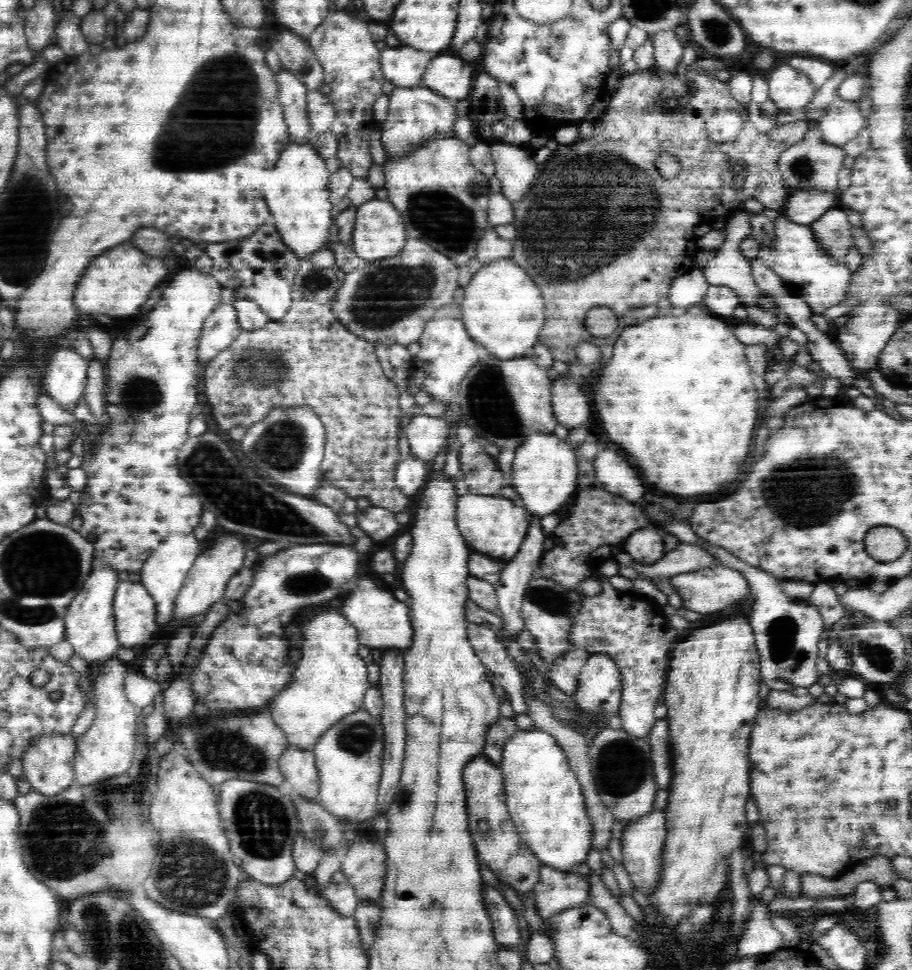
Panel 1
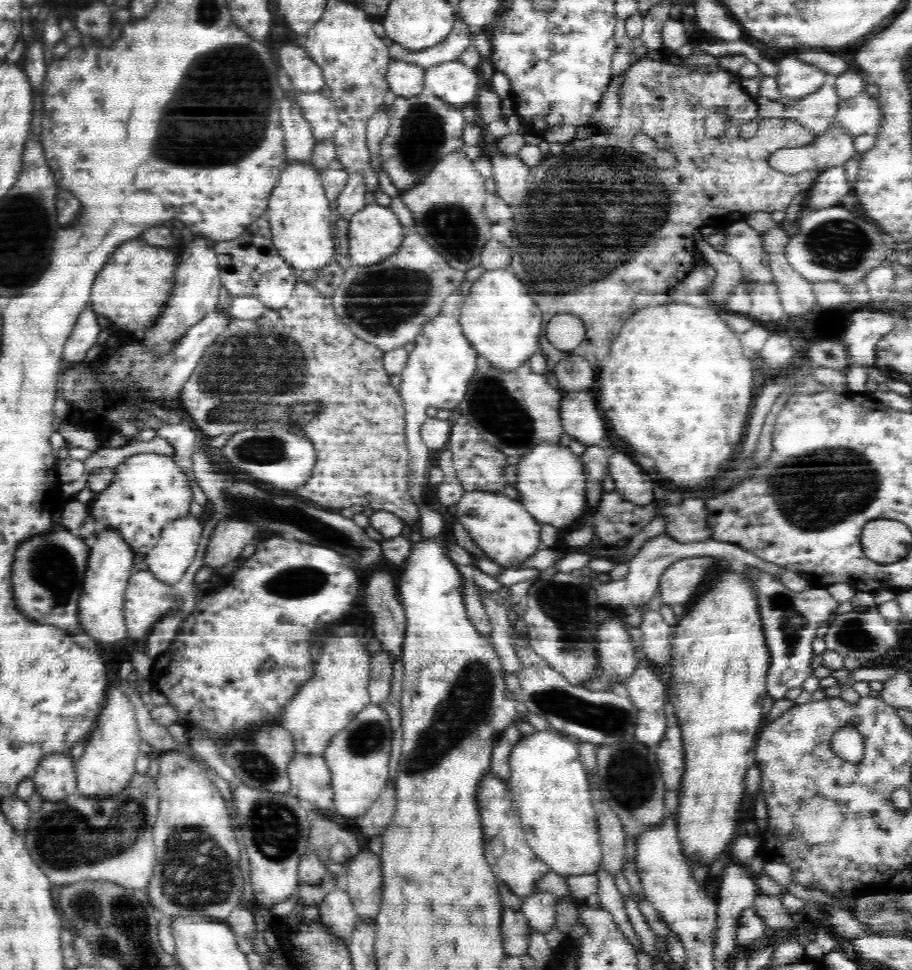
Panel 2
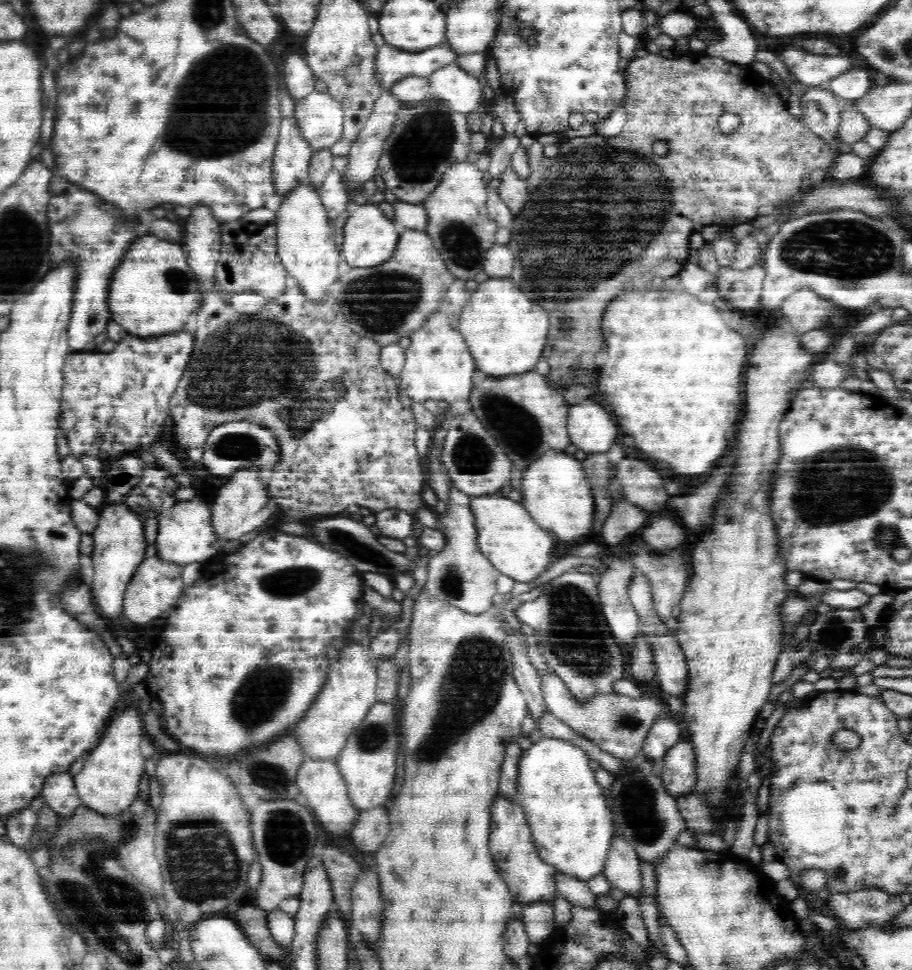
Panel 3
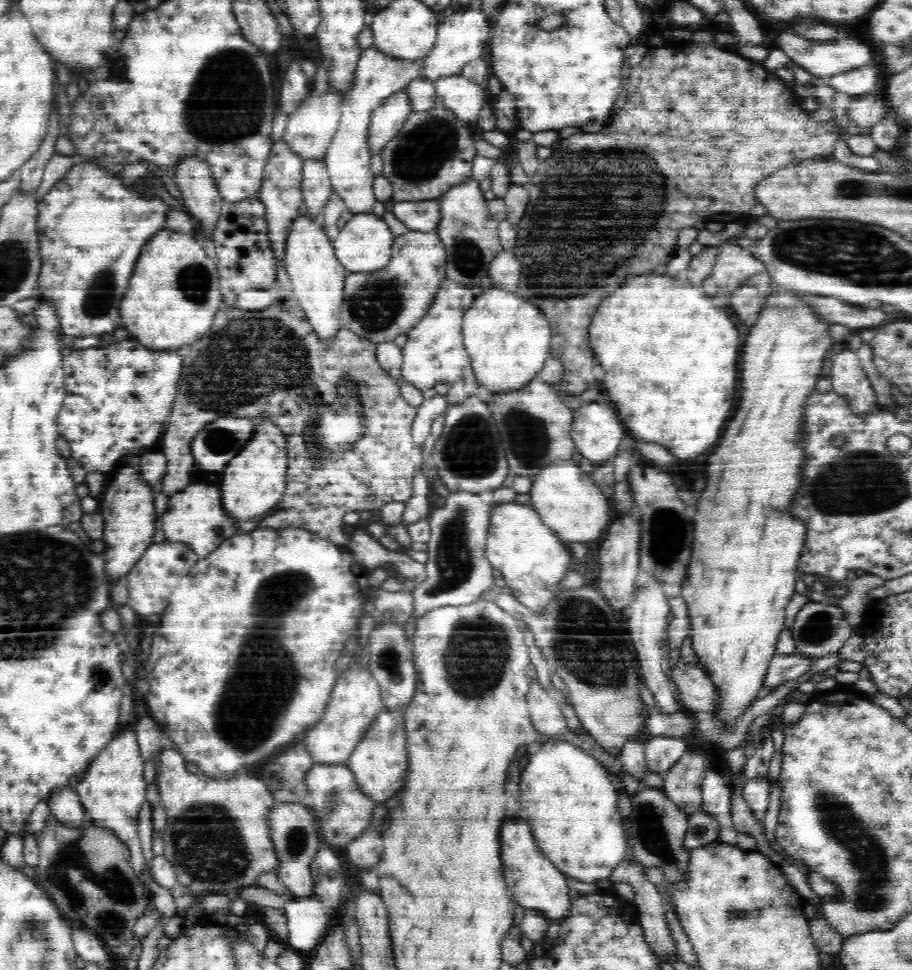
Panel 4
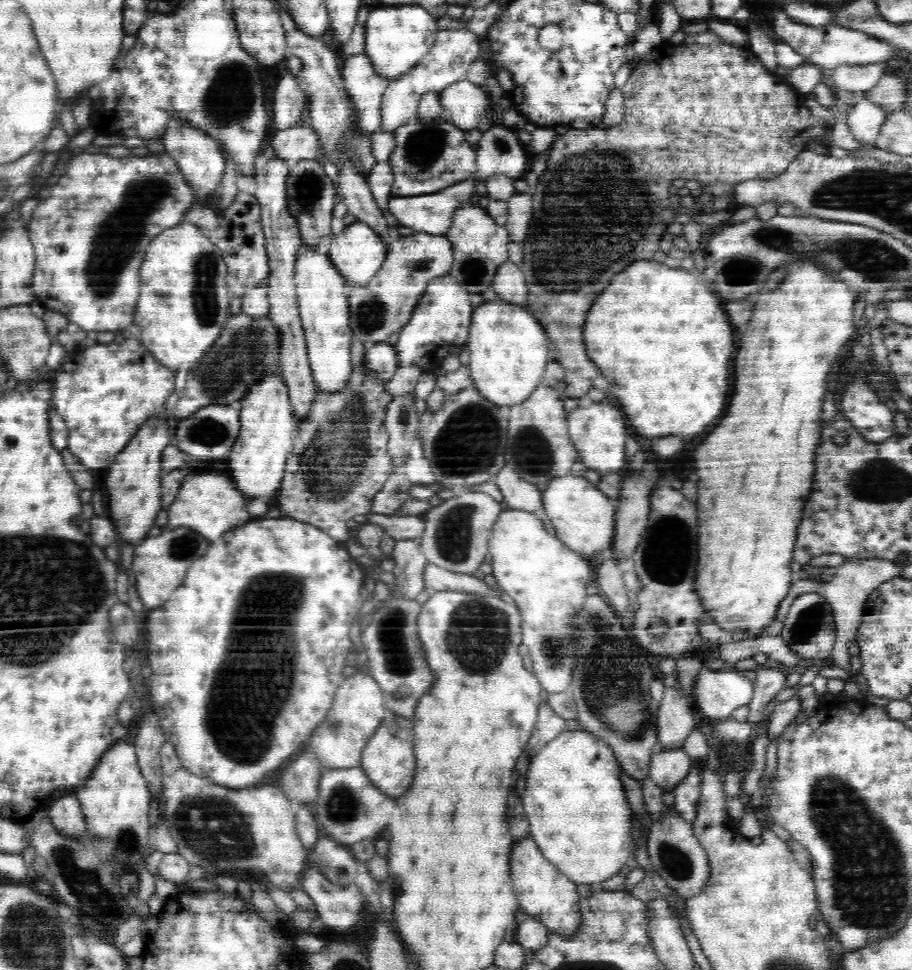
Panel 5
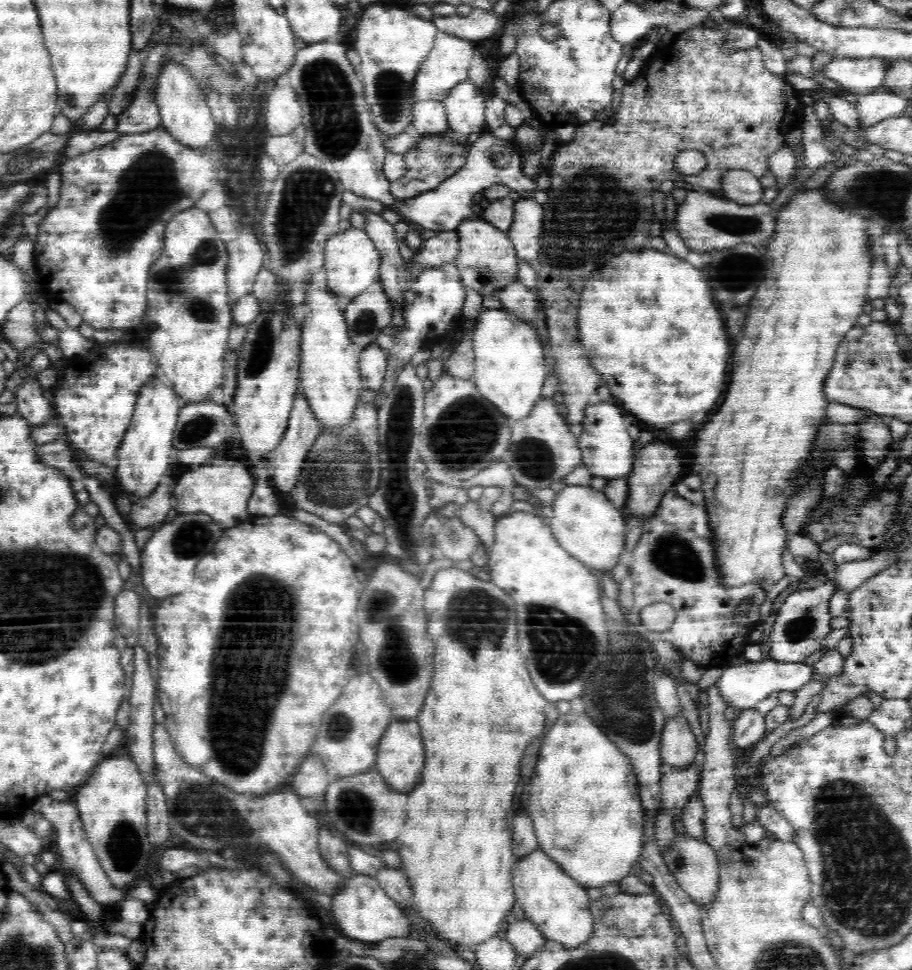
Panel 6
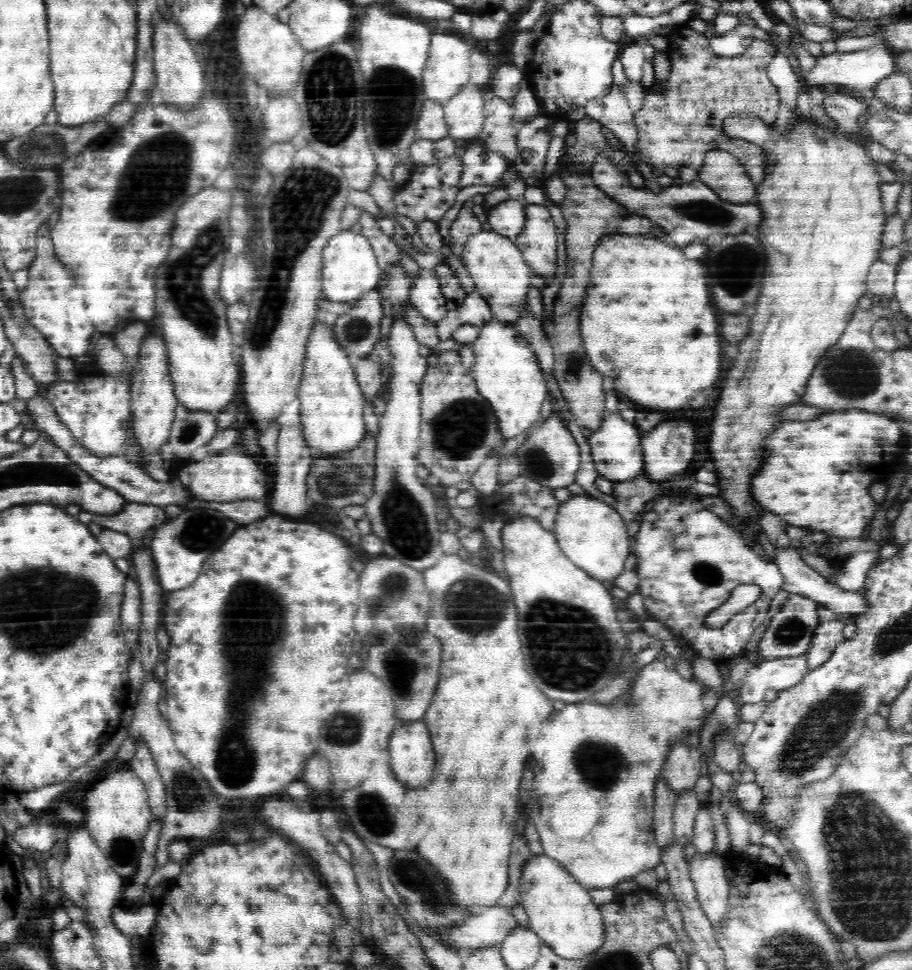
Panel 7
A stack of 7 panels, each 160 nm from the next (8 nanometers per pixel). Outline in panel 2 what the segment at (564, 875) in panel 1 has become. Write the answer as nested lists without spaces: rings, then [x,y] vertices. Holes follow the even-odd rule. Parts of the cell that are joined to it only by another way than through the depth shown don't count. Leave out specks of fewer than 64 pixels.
[[[532,894],[520,906],[531,932],[546,934],[555,924],[554,905],[558,898],[552,894]]]

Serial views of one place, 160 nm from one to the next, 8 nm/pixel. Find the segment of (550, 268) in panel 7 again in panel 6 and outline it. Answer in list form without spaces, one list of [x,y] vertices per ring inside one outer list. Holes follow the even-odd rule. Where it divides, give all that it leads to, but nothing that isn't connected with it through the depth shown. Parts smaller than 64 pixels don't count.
[[[520,198],[515,201],[514,210],[512,224],[507,228],[506,233],[514,243],[518,258],[522,261],[528,262],[529,264],[536,263],[543,252],[543,206],[533,198]]]

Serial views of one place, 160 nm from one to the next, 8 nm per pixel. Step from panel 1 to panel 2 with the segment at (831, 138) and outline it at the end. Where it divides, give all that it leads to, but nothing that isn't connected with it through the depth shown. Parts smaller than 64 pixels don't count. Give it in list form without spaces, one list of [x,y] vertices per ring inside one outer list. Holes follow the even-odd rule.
[[[866,94],[843,99],[836,112],[836,126],[842,127],[850,136],[856,137],[864,134],[876,134],[884,122],[885,114],[880,104]]]

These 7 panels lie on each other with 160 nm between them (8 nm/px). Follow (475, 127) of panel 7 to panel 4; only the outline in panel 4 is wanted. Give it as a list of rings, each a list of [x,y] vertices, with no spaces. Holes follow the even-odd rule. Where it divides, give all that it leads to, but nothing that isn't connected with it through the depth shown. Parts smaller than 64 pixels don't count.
[[[462,74],[436,79],[434,83],[439,104],[448,108],[462,123],[474,128],[480,110],[487,104],[487,89]]]

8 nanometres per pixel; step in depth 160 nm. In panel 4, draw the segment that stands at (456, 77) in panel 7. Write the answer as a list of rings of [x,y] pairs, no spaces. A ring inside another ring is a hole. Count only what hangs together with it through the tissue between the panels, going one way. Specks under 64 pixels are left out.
[[[453,8],[441,16],[434,48],[424,58],[424,66],[420,72],[421,80],[435,82],[436,79],[460,75],[471,60],[480,59],[489,43],[491,21],[481,8]],[[402,88],[384,100],[372,112],[370,118],[370,155],[381,155],[390,140],[393,140],[414,112],[406,88]]]

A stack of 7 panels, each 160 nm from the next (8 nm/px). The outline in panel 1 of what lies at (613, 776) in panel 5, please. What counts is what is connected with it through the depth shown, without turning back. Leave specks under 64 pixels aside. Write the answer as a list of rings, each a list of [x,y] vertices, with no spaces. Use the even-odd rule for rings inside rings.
[[[528,730],[528,731],[518,731],[512,738],[508,738],[505,741],[506,745],[503,748],[503,755],[499,767],[503,772],[504,777],[504,792],[507,796],[507,805],[512,814],[512,822],[516,825],[516,832],[520,833],[522,840],[528,845],[528,848],[537,856],[537,859],[544,865],[549,867],[554,867],[562,872],[574,872],[574,868],[579,867],[581,864],[585,863],[586,857],[593,847],[592,844],[592,828],[590,828],[590,820],[588,820],[588,812],[586,812],[586,804],[584,804],[585,796],[582,796],[582,788],[578,784],[579,779],[574,772],[571,771],[571,767],[567,761],[567,755],[563,751],[563,747],[560,746],[559,742],[556,741],[553,734],[548,734],[540,730]]]

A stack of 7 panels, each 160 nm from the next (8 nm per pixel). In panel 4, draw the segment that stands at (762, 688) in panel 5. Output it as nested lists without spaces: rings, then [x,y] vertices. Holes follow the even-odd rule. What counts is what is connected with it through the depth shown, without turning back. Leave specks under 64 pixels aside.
[[[798,652],[791,655],[775,654],[770,662],[764,686],[778,688],[789,680],[796,680],[798,677],[808,673],[814,660],[800,655]]]

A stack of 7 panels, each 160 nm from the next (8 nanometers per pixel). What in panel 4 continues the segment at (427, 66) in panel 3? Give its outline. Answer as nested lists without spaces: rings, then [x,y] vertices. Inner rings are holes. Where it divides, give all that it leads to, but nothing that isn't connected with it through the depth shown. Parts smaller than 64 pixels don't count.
[[[371,46],[362,52],[358,58],[354,84],[352,88],[342,96],[341,120],[338,132],[328,148],[323,159],[327,166],[333,190],[344,202],[350,212],[372,213],[376,204],[376,196],[373,192],[375,174],[371,171],[372,155],[368,147],[370,137],[370,118],[375,108],[381,105],[392,94],[414,79],[420,79],[420,72],[424,66],[424,59],[414,62],[399,62],[394,58],[387,58],[375,46]]]

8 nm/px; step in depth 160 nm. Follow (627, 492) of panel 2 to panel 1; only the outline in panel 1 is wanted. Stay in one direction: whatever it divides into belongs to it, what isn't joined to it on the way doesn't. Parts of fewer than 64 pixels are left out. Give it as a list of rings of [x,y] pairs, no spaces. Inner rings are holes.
[[[601,450],[595,456],[593,465],[595,468],[596,481],[602,484],[602,489],[617,494],[628,500],[628,502],[640,502],[640,498],[644,496],[644,484],[642,484],[638,472],[636,472],[618,452],[614,452],[614,450]]]

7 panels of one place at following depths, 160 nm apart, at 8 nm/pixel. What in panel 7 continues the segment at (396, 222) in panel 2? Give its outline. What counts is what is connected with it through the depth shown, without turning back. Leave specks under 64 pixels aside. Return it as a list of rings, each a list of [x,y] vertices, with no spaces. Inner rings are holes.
[[[342,229],[323,249],[321,287],[325,298],[334,302],[350,302],[378,289],[380,267],[370,241],[362,233],[354,234],[349,229]]]

